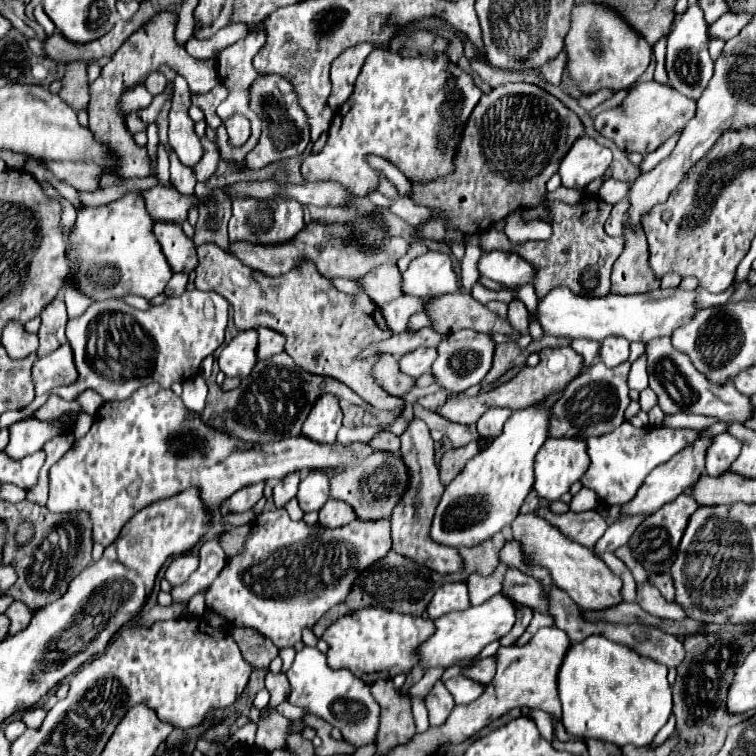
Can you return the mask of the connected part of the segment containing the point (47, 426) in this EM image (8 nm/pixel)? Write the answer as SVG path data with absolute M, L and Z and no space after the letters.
M64 413L56 421L40 421L40 419L28 419L20 421L10 427L10 441L4 447L4 453L18 461L26 455L32 455L34 451L40 451L46 441L50 441L56 435L66 433L72 423L76 423L76 413Z

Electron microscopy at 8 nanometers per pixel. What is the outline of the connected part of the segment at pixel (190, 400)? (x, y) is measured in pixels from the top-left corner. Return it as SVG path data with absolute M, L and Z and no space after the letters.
M198 375L198 377L192 377L190 381L184 381L184 391L182 391L180 399L186 405L186 409L200 413L206 403L206 393L208 393L206 381L204 381L204 377Z

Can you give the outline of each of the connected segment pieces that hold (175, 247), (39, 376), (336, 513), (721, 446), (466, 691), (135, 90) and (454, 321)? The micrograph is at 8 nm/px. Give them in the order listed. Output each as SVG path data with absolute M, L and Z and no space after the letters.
M156 221L154 235L162 245L162 253L172 269L172 273L192 273L198 267L196 247L194 241L188 239L178 223L170 221Z
M64 343L50 355L40 357L32 365L32 383L34 383L36 395L42 395L58 385L70 385L76 381L76 377L78 373L76 373L72 349L68 343Z
M330 499L318 513L318 523L326 529L336 529L342 525L348 525L354 519L356 517L354 517L352 507L342 501L334 501L334 499Z
M730 433L716 435L712 447L708 449L708 457L706 457L708 475L720 477L730 467L730 463L738 457L740 449L742 449L742 441L736 439L734 435Z
M460 675L448 679L444 685L452 693L456 705L466 705L470 701L476 701L482 695L482 691L484 691L484 685L480 685L480 683L472 681L472 679L460 677Z
M144 85L126 89L126 93L128 93L128 101L126 101L124 97L120 97L120 109L122 109L124 115L128 115L128 113L132 113L132 111L146 109L146 107L152 103L152 95L146 91Z
M450 293L432 299L426 307L434 329L442 333L454 333L458 329L474 329L484 333L502 333L518 337L520 333L500 315L488 311L486 305L478 303L468 293Z

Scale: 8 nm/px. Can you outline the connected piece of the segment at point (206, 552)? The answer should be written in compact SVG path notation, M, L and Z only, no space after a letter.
M218 537L206 541L200 547L200 567L198 571L192 573L192 577L182 585L182 587L174 587L171 591L173 602L188 603L198 591L206 589L222 571L222 567L226 565L226 555L222 551L222 547L218 545Z

